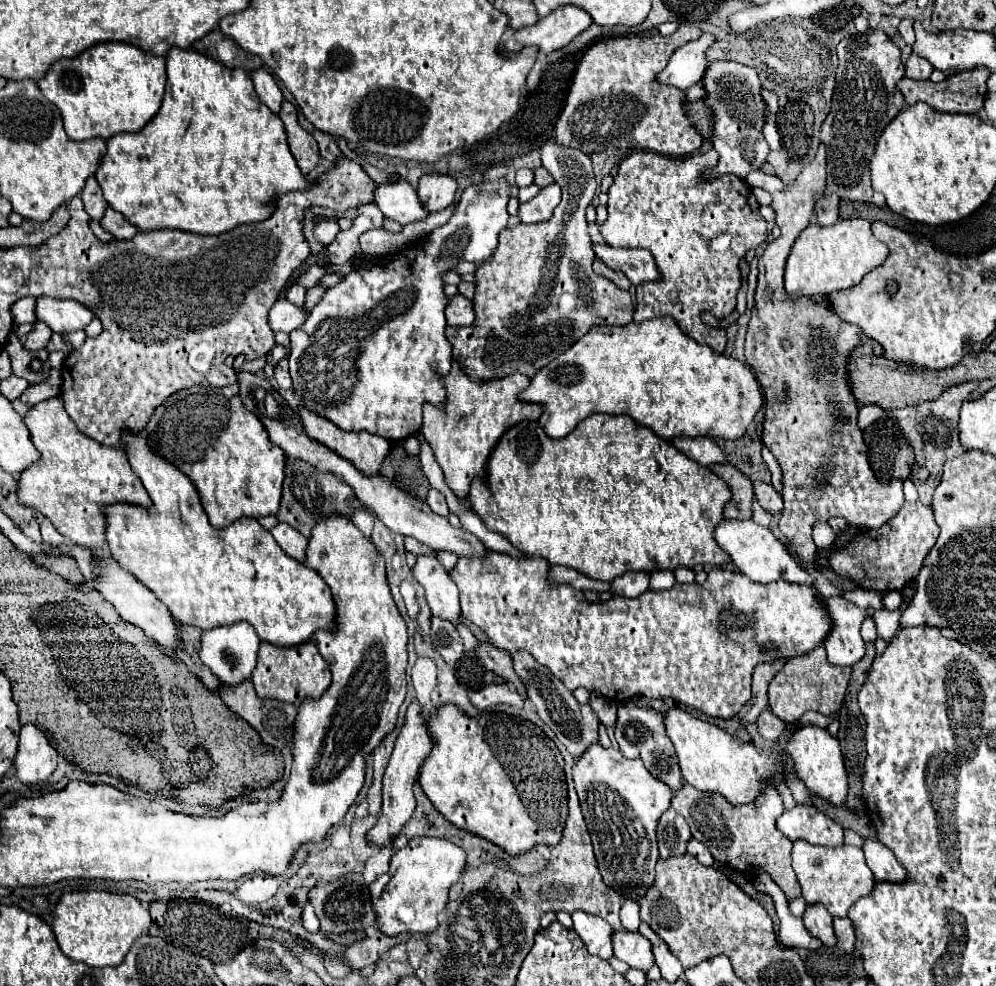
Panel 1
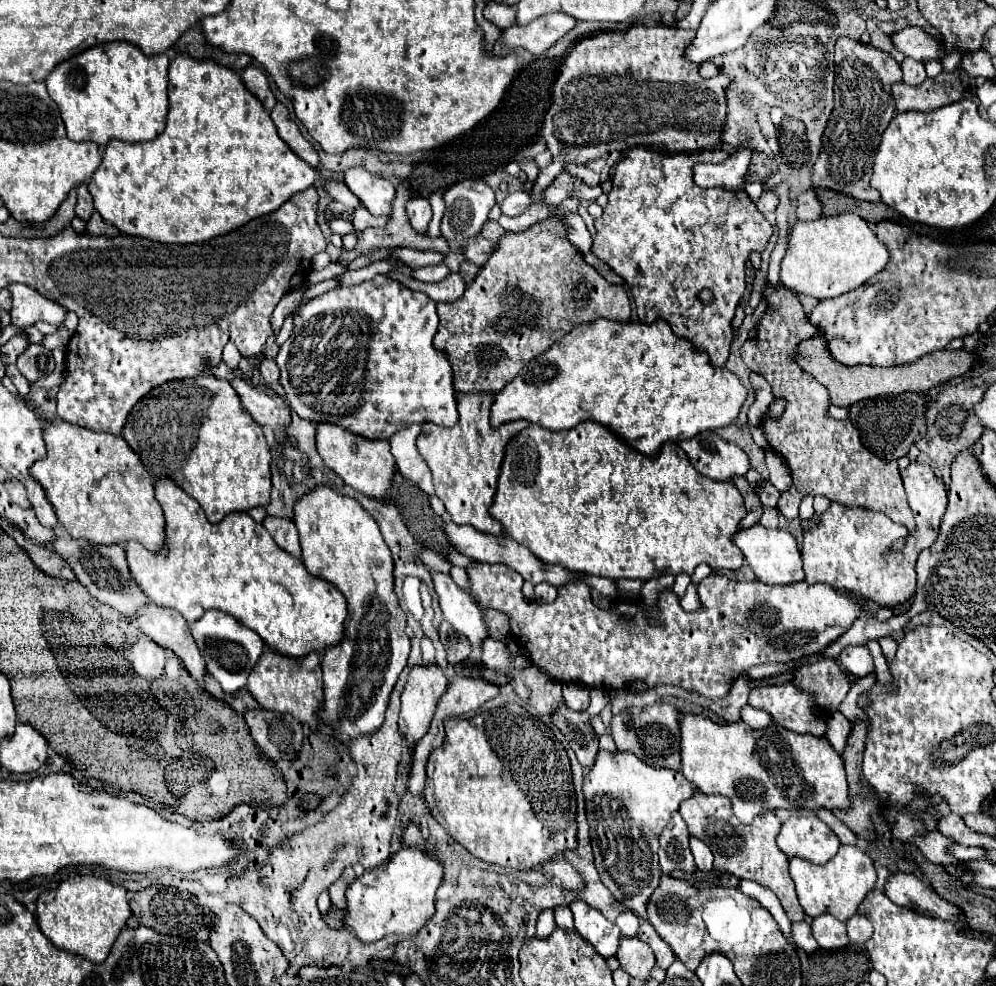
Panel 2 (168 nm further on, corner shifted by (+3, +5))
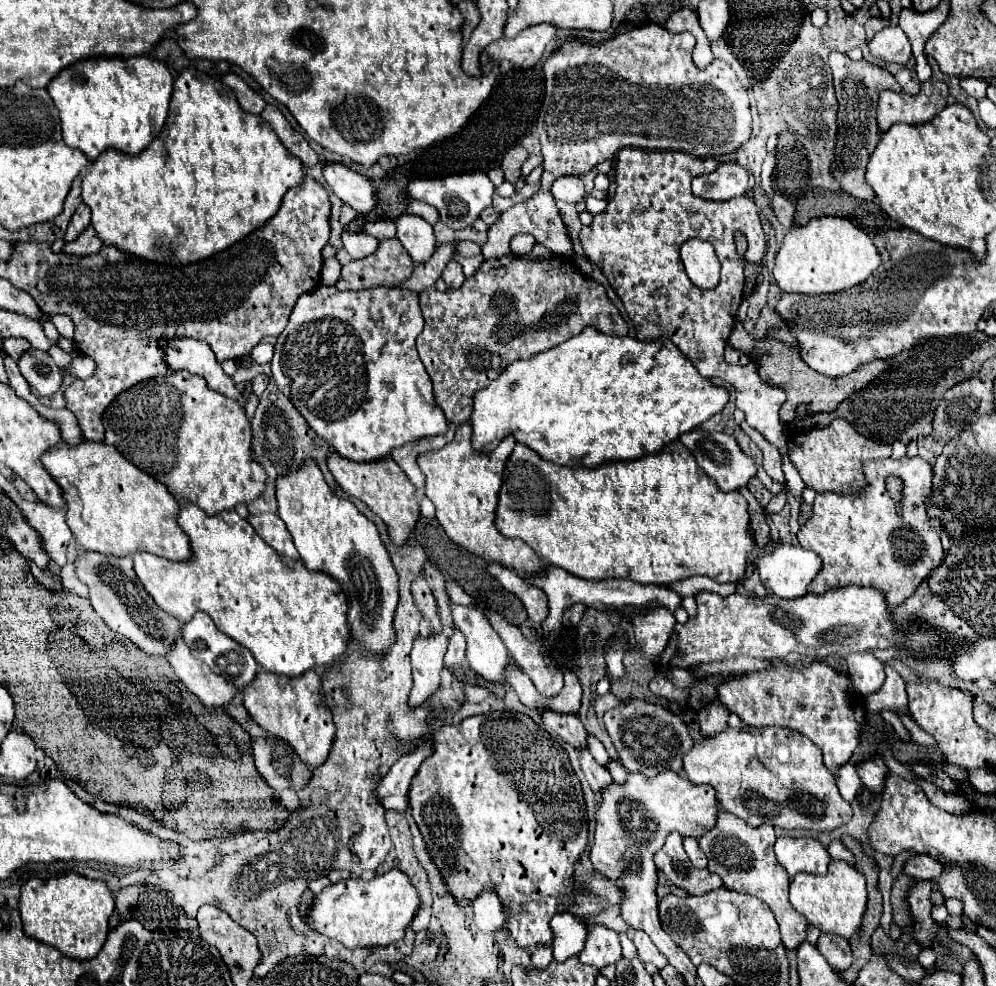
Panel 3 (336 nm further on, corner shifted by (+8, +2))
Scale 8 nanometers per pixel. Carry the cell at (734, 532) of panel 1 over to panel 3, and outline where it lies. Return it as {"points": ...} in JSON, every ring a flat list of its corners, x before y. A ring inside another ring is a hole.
{"points":[[776,542,774,550,750,560,770,594,780,598,798,598,806,594,808,584,820,570,820,558,800,546]]}

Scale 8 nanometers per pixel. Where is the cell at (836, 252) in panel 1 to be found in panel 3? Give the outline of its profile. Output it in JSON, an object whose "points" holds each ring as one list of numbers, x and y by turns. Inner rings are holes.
{"points":[[822,216,806,226,792,226,776,254,774,278,784,292,828,294,862,284,880,266,882,258,870,236,846,218]]}

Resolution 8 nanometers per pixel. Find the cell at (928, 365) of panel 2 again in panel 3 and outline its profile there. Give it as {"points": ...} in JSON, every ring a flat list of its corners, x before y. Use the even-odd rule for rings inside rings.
{"points":[[735,321,732,334,730,334,730,342,728,342,732,348,738,348,740,352,750,352,748,356,750,358,760,358,760,368,758,368,758,374,764,382,768,384,774,384,778,388,782,388,786,392,786,402,782,404,780,408,780,420,786,424,790,420,794,420,794,410,798,404,810,404,812,406,812,412,818,414,818,412,832,412,842,400,846,400,850,394,854,394,856,390,862,390,866,388,872,380,876,380,876,376,884,374,890,364,886,360,874,360,874,362,868,362,860,368,856,368,854,372,850,372,848,376,840,376,840,378,828,378,828,376,822,376,814,370,810,370,810,366,802,360,800,356,800,346,790,346,786,342,780,342,780,340,772,340,772,338,764,338,764,340,752,340,742,322]]}

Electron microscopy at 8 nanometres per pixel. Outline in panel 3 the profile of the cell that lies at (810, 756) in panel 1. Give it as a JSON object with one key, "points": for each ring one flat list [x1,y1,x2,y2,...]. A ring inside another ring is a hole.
{"points":[[744,726,740,730,728,728,708,738,700,736,694,740,688,756,684,756,684,772,690,782,710,784,716,790,718,804,750,826,760,826,766,822,780,828,806,828,824,832,842,826,852,818,852,806,840,796,836,780,826,768,820,750,806,736,800,736,800,732,792,732,788,728]]}

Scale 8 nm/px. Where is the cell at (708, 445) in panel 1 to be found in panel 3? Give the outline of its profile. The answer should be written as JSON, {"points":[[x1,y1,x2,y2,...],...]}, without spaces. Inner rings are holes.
{"points":[[696,428,694,432,680,436,680,442,692,452,692,456,696,458,702,472,708,478,712,478,722,492,738,490,742,486,746,486,750,478,756,476,756,466,752,464,752,460,748,460,748,456,744,456,744,452,740,452,740,446,736,444,736,440,730,434,724,434,724,432,712,434,712,432,706,432,702,428]]}

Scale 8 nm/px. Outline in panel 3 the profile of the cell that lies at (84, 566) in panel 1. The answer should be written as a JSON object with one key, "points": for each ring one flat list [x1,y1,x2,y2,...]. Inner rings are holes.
{"points":[[84,552,78,554,74,566,78,580,90,588,92,608,114,632,126,636,150,656,164,656,164,652,168,652,168,644,180,636,180,622,162,612,156,602,144,592,144,586,136,580,136,574,132,570,130,556,104,556,100,552]]}

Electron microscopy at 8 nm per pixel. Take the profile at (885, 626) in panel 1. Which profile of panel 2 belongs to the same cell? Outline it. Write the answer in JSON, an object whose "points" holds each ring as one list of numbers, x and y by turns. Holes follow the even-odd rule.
{"points":[[887,635,887,637,879,639,879,645,881,645,881,649,883,649,885,659,887,659,887,661,891,661,891,659,893,659,893,653,897,651,897,643,895,643,895,639]]}

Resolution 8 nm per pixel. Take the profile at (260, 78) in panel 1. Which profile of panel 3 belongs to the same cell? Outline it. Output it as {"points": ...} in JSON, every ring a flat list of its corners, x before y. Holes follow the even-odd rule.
{"points":[[226,74,224,78,224,84,228,84,234,92,236,92,236,98,238,98,238,104,244,108,244,112,250,112,250,114,260,114,262,110,264,110,264,106,266,106,266,102,264,102,264,98,258,94,258,92,254,92,238,74]]}

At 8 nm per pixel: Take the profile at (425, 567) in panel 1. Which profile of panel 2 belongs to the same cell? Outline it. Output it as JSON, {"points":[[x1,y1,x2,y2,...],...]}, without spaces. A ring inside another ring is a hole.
{"points":[[431,571,433,585,439,595,441,611,445,621,449,621,459,633,463,633,473,647,481,647,489,637,489,627,485,623,483,611,471,601,471,597,461,591,449,575]]}

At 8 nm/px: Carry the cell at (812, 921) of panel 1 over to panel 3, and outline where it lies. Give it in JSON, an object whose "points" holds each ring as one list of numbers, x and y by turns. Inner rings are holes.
{"points":[[822,932,816,944,818,952,826,958,826,962,836,968,844,970,852,964,852,952,850,952,850,942,842,936,834,936,830,932]]}

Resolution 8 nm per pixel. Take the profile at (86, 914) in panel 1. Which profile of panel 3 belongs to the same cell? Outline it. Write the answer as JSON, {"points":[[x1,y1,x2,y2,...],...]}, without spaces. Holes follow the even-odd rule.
{"points":[[68,874,46,882,32,878,22,886,20,916,24,934,58,948,68,958,90,960,102,950,110,930,108,920,114,910,114,894,104,880,90,880,80,874]]}

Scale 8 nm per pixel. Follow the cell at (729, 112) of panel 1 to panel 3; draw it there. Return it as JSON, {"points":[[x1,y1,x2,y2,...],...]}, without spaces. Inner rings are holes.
{"points":[[724,162,714,172,692,180,692,192,702,198,730,200,748,190,748,170,738,162]]}

